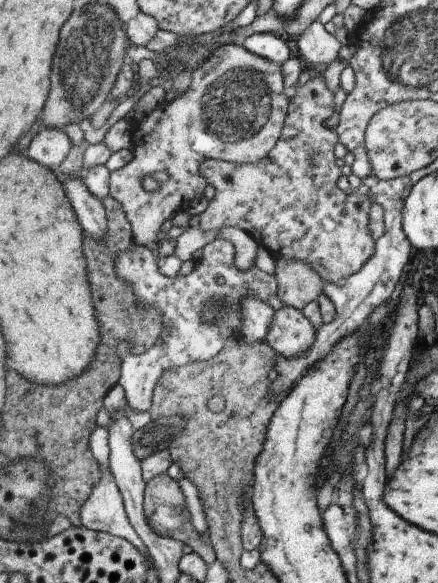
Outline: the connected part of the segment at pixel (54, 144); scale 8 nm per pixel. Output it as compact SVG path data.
M45 128L33 138L29 146L29 156L55 172L67 162L71 150L73 144L69 136L63 132L63 128Z

